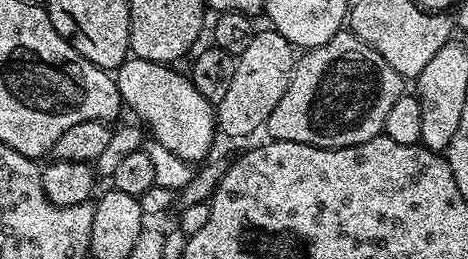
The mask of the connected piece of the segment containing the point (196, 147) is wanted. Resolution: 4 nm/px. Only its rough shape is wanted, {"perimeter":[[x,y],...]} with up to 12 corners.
{"perimeter":[[129,56],[120,100],[151,140],[200,163],[218,137],[214,106],[185,74]]}

